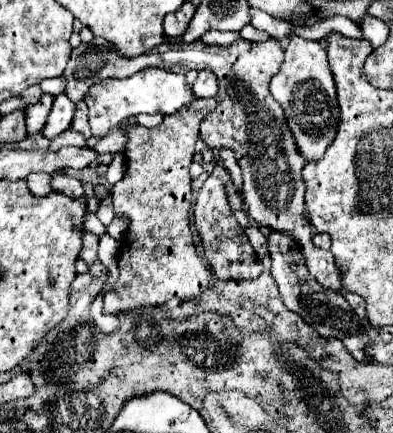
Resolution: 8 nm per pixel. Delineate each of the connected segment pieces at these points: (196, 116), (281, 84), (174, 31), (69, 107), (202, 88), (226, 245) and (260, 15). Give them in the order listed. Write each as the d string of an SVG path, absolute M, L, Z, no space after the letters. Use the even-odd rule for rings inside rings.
M196 98L188 107L182 107L176 111L176 115L166 115L162 125L154 129L146 127L134 127L128 129L128 145L124 151L124 157L128 161L126 175L122 181L114 185L112 199L114 199L114 211L116 215L128 215L130 217L130 229L124 235L122 241L122 253L118 259L120 277L104 297L104 311L106 313L118 313L128 311L142 305L162 305L170 299L178 297L184 301L190 301L198 297L210 283L210 267L204 263L202 257L198 257L192 229L190 229L190 203L192 203L192 179L190 179L190 163L194 155L194 145L198 139L200 123L206 119L208 113L212 113L216 107L214 98Z
M292 37L288 45L288 57L282 63L280 73L270 83L272 97L284 107L288 125L292 127L292 133L296 135L296 143L300 147L300 155L304 155L306 161L318 159L324 155L326 147L336 137L336 125L340 119L338 111L338 99L336 99L336 87L334 87L334 75L328 65L328 57L322 51L322 47L316 41L304 41L302 37ZM312 121L326 121L314 125Z
M186 1L176 13L170 13L164 19L164 33L166 33L166 37L180 37L184 27L188 27L194 11L196 11L196 7Z
M60 93L56 99L54 99L54 105L52 105L52 111L46 119L46 125L44 129L40 131L46 139L54 139L56 135L60 135L62 131L70 129L70 121L72 121L72 115L74 115L74 103L64 95Z
M200 71L196 83L192 85L194 97L214 97L218 93L218 81L212 71Z
M208 177L202 185L196 205L194 205L194 225L200 231L204 257L208 259L214 275L218 279L256 279L262 271L262 261L252 249L244 229L236 221L224 191L224 183L218 177Z
M252 9L252 11L250 11L250 23L252 23L256 29L262 29L262 31L266 31L268 35L272 35L272 37L276 37L276 39L286 37L286 35L290 33L290 29L292 29L290 23L278 21L276 17L272 17L272 15L268 15L268 13L260 11L260 9Z

